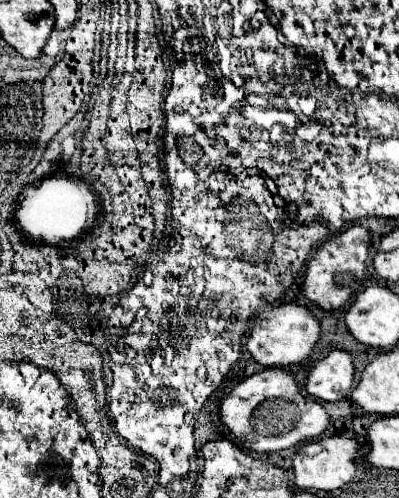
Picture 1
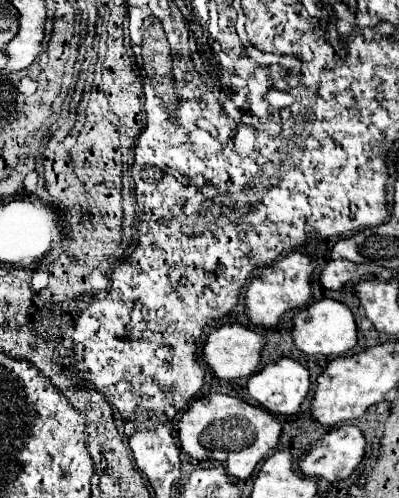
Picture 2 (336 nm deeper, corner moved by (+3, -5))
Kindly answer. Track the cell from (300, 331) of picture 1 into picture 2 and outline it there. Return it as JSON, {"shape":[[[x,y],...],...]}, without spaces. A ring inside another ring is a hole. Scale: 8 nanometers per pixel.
{"shape":[[[233,322],[233,324],[225,324],[219,330],[213,330],[207,336],[207,344],[203,348],[203,358],[207,362],[207,366],[213,370],[213,374],[221,380],[235,380],[235,378],[249,378],[251,374],[255,374],[259,370],[259,362],[261,362],[261,350],[265,346],[265,338],[255,332],[251,326]]]}

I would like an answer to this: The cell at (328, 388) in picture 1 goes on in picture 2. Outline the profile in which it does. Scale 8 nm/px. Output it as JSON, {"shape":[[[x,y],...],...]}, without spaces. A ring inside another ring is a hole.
{"shape":[[[281,358],[279,362],[267,364],[261,372],[251,376],[247,388],[249,388],[251,398],[257,400],[265,410],[269,410],[273,414],[291,416],[301,410],[301,404],[305,402],[305,398],[311,390],[311,376],[309,376],[309,370],[301,362],[291,360],[291,358]]]}

